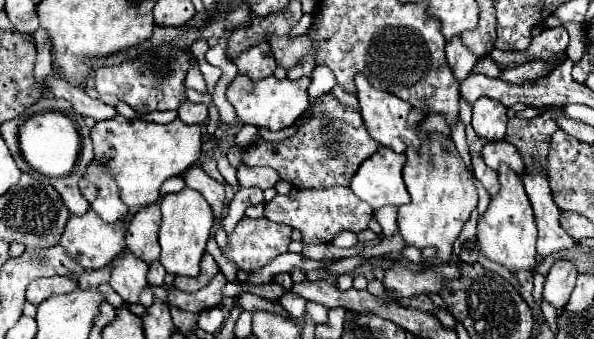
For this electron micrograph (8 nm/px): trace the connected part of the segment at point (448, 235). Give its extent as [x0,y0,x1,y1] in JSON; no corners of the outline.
[397,134,477,264]

